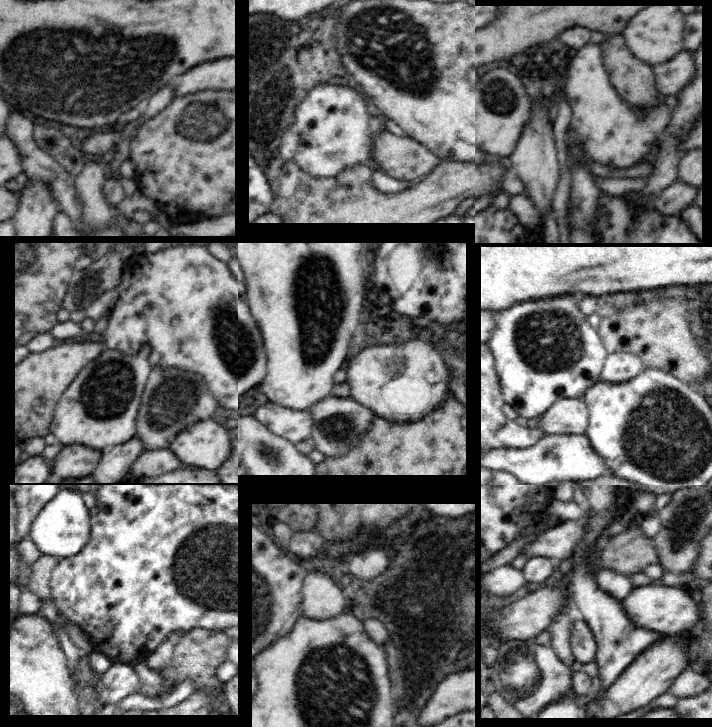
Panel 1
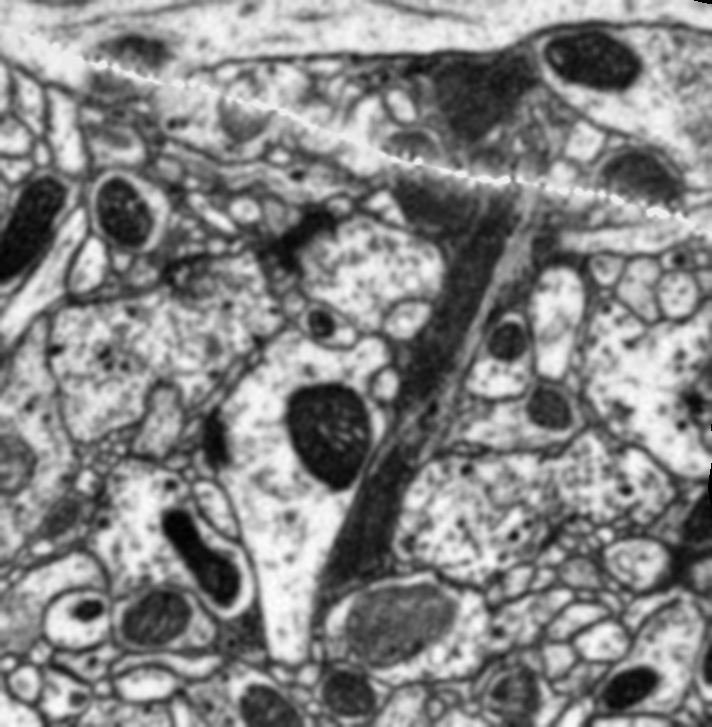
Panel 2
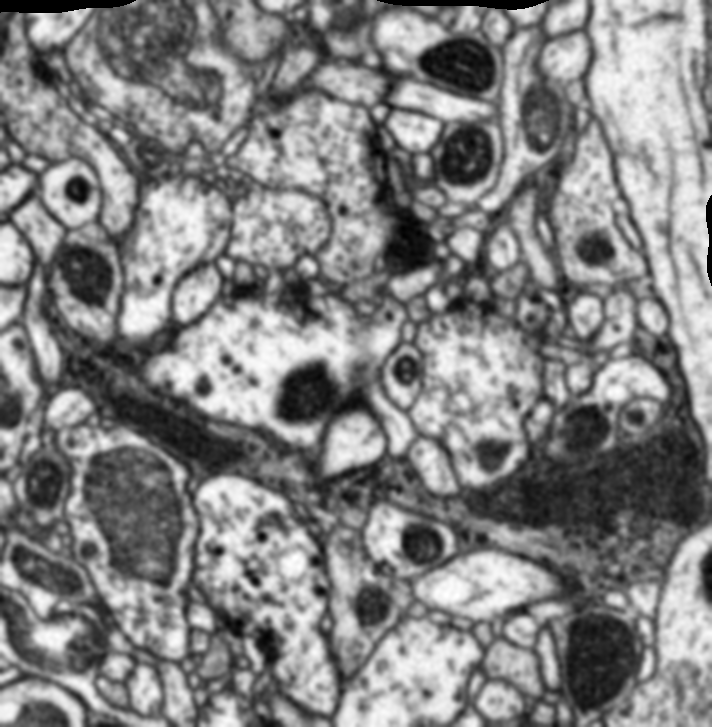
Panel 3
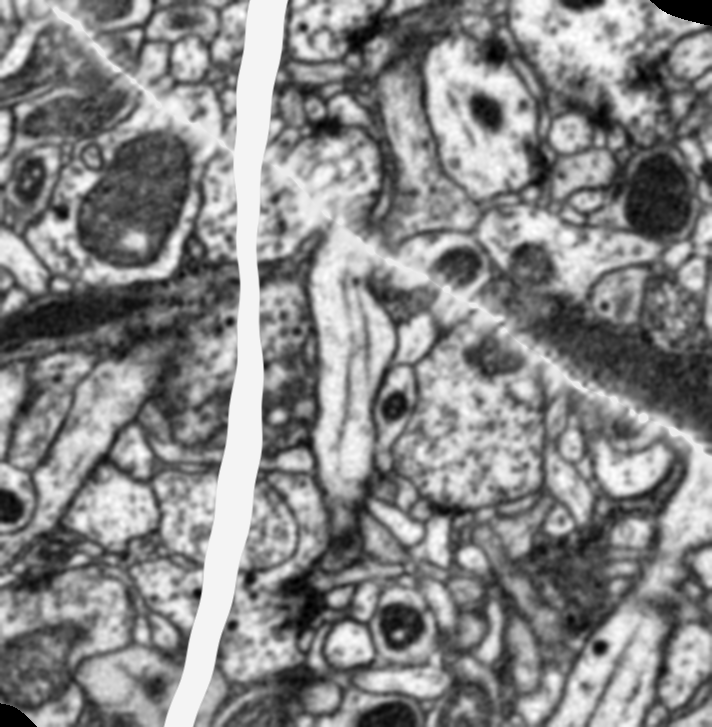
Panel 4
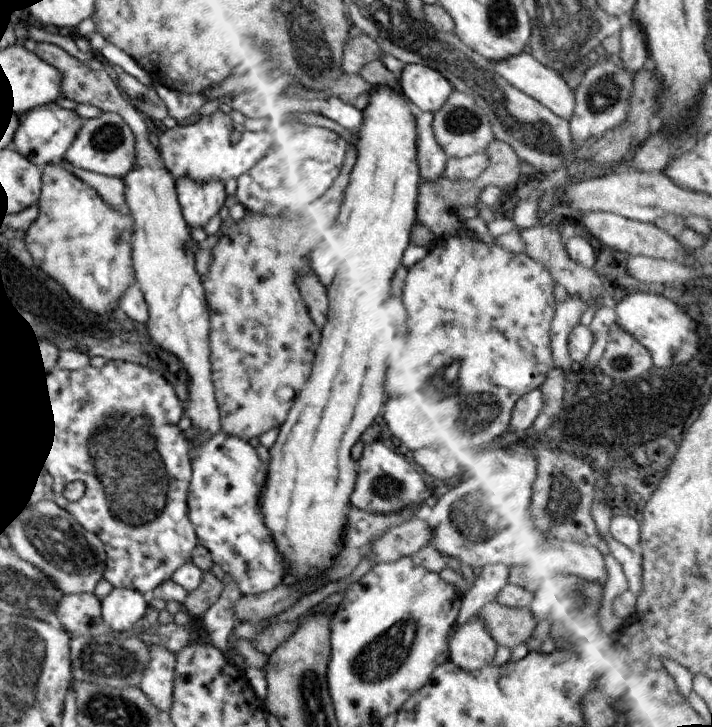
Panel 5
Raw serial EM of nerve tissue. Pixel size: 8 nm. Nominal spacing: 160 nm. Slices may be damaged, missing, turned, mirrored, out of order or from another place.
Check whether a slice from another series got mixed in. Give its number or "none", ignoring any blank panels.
none

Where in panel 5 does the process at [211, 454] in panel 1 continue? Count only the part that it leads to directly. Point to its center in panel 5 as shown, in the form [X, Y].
[15, 184]

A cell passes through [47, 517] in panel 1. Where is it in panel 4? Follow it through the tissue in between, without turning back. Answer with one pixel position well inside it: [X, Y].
[349, 644]

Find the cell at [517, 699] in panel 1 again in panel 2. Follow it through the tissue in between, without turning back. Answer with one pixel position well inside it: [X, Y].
[523, 705]

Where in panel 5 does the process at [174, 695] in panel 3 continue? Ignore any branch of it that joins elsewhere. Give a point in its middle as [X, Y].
[158, 685]

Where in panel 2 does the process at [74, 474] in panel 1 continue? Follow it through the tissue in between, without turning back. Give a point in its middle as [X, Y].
[89, 665]

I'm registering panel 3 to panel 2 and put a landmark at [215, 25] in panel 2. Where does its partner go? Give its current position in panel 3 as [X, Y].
[669, 216]

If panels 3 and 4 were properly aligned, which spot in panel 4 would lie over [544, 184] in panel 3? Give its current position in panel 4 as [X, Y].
[481, 629]

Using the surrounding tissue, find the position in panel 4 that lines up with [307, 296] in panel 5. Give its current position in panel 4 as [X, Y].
[289, 416]

